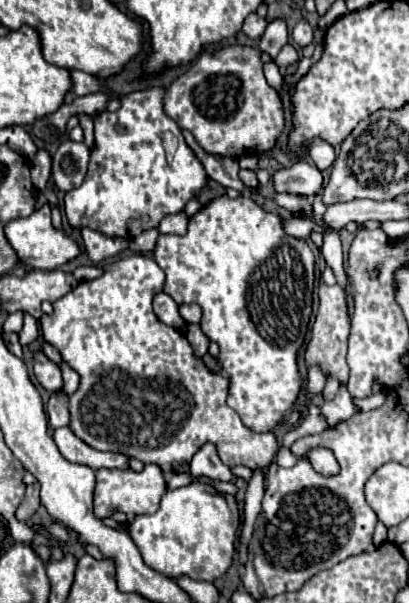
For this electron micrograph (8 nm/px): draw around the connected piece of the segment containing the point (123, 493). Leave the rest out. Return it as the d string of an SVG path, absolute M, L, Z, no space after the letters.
M146 466L144 472L134 470L96 470L96 492L94 492L94 514L98 518L112 516L116 510L124 514L154 514L158 502L166 492L166 482L158 466Z

